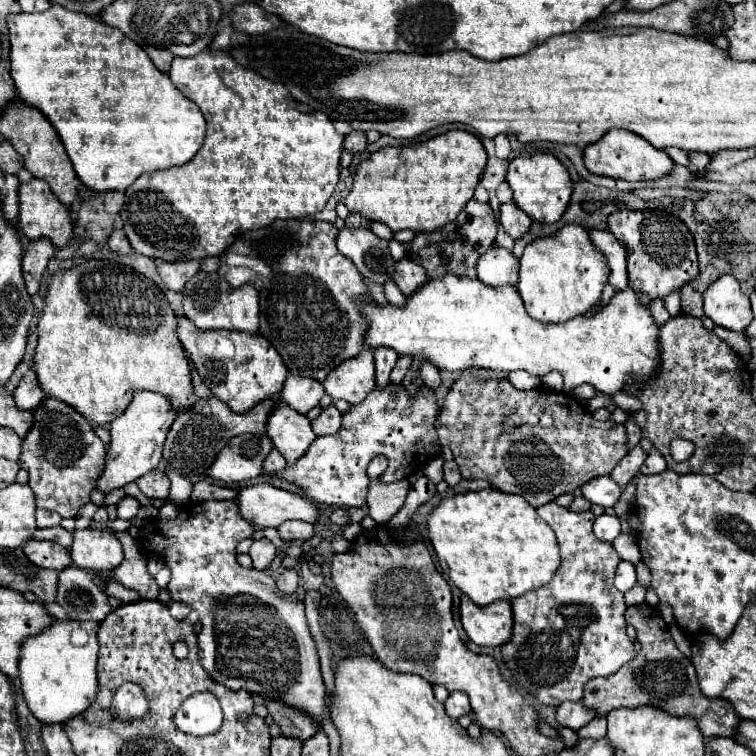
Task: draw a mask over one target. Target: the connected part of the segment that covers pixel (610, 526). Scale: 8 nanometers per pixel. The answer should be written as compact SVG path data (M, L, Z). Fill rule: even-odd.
M601 514L599 518L595 518L593 524L593 532L599 540L603 542L613 542L619 534L621 534L621 522L617 516L611 514Z

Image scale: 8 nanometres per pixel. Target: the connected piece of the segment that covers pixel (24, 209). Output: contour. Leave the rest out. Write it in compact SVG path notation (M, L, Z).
M33 178L31 182L19 186L19 226L29 240L49 238L57 248L63 248L73 238L75 224L71 220L69 208L53 196L49 184L45 180Z

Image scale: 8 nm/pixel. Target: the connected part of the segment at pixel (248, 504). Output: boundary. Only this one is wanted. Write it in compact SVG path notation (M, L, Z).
M271 484L243 486L237 494L239 514L257 528L277 528L285 520L315 522L319 516L317 506L293 492L275 488Z

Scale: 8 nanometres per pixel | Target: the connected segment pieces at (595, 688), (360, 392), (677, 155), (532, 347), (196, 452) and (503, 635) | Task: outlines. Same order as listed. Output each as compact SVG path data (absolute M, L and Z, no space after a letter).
M647 602L629 606L625 612L625 622L641 632L641 650L633 660L623 664L615 674L605 678L591 678L585 686L583 704L595 712L595 718L607 716L617 708L635 708L635 706L655 706L673 716L691 716L705 738L711 736L733 736L739 716L733 706L723 698L707 698L697 684L695 668L687 656L679 652L673 638L669 636L667 624L661 618L659 610Z
M365 348L359 356L341 362L329 378L323 382L325 392L337 400L347 400L349 404L359 404L375 388L375 364L373 350Z
M667 148L667 154L671 156L671 160L675 164L681 164L681 166L689 166L689 152L683 150L683 148Z
M445 274L437 280L427 280L419 286L411 296L407 296L405 306L395 304L377 304L377 302L361 302L361 316L367 320L365 346L393 348L401 356L423 356L427 362L435 364L439 370L447 372L463 372L467 368L487 368L495 372L509 374L513 370L527 370L535 376L543 376L551 370L559 370L563 374L563 391L567 394L583 382L595 386L603 394L615 394L623 388L623 384L633 376L637 382L651 380L657 370L657 332L659 326L653 322L649 308L641 304L641 298L633 290L617 292L603 312L597 312L591 318L573 318L561 324L545 324L529 318L525 314L521 296L515 288L491 288L485 286L477 278Z
M211 396L211 400L197 400L193 406L185 408L179 412L177 420L173 422L165 446L163 446L163 460L171 466L177 468L185 478L191 482L207 480L207 470L215 462L219 450L225 446L225 442L237 434L243 432L265 432L265 418L269 416L269 410L273 408L273 398L259 402L251 410L237 414L225 406L225 402L217 400Z
M461 596L461 624L469 636L471 642L477 646L501 646L511 638L511 628L513 628L513 612L511 612L511 602L493 602L489 606L477 606L473 604L467 596Z

